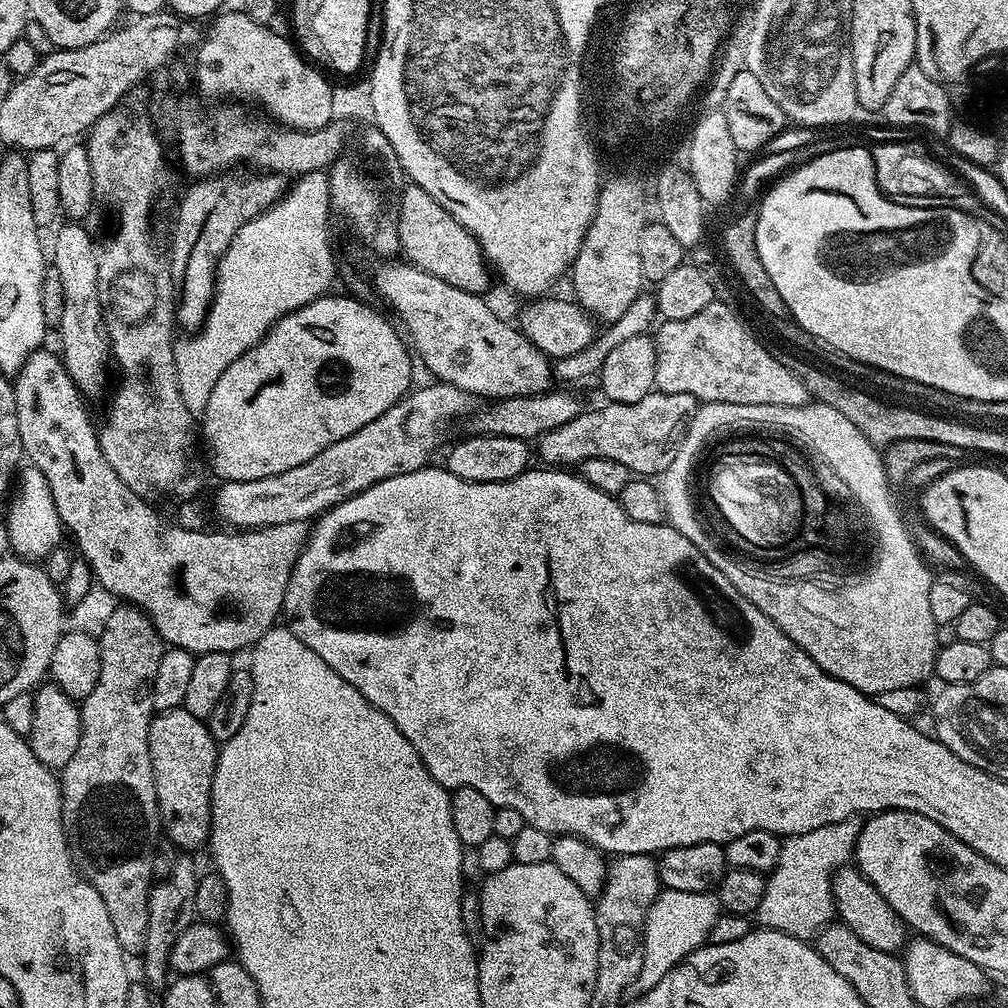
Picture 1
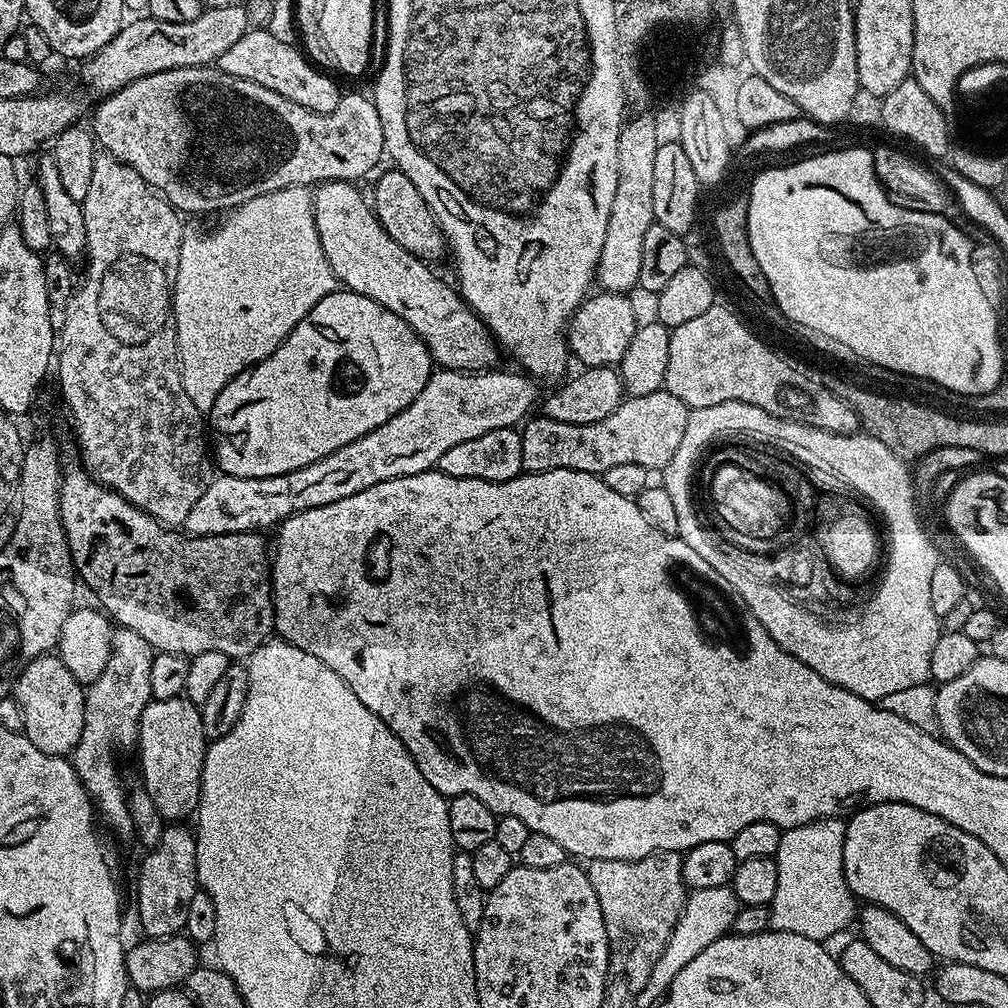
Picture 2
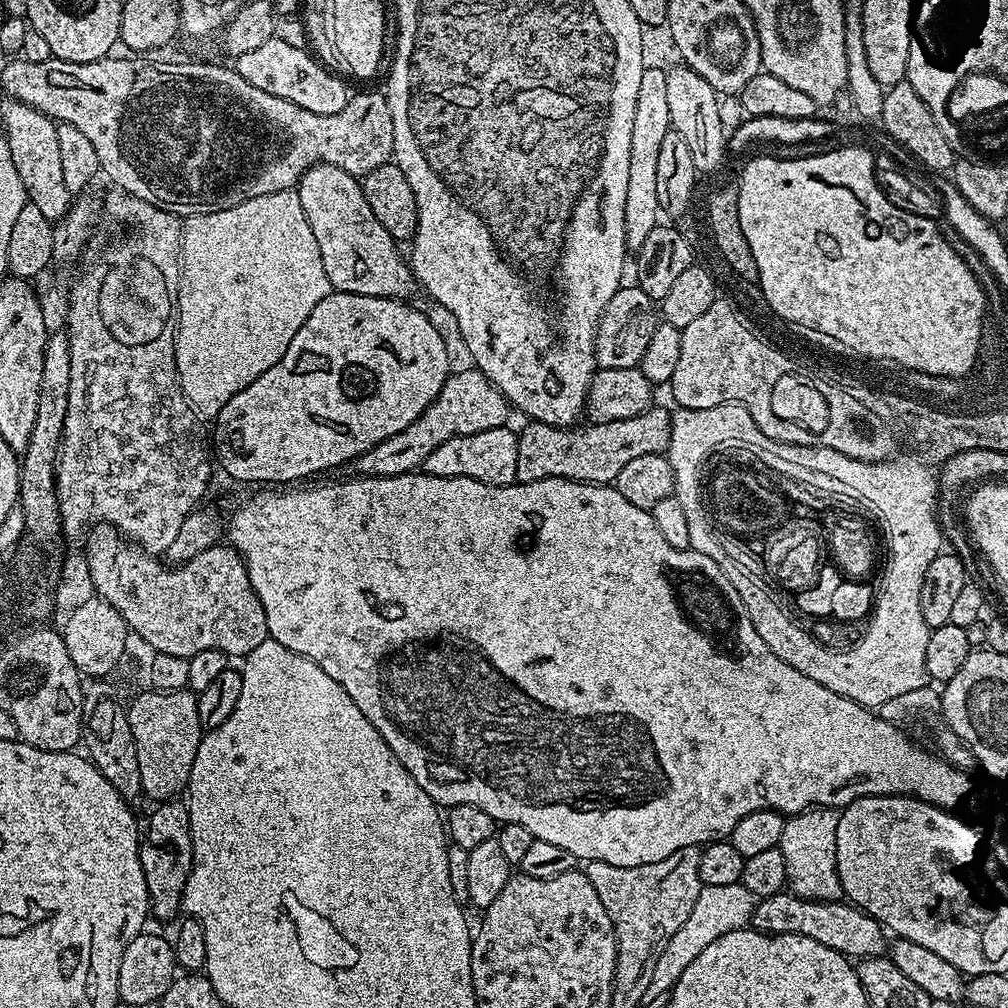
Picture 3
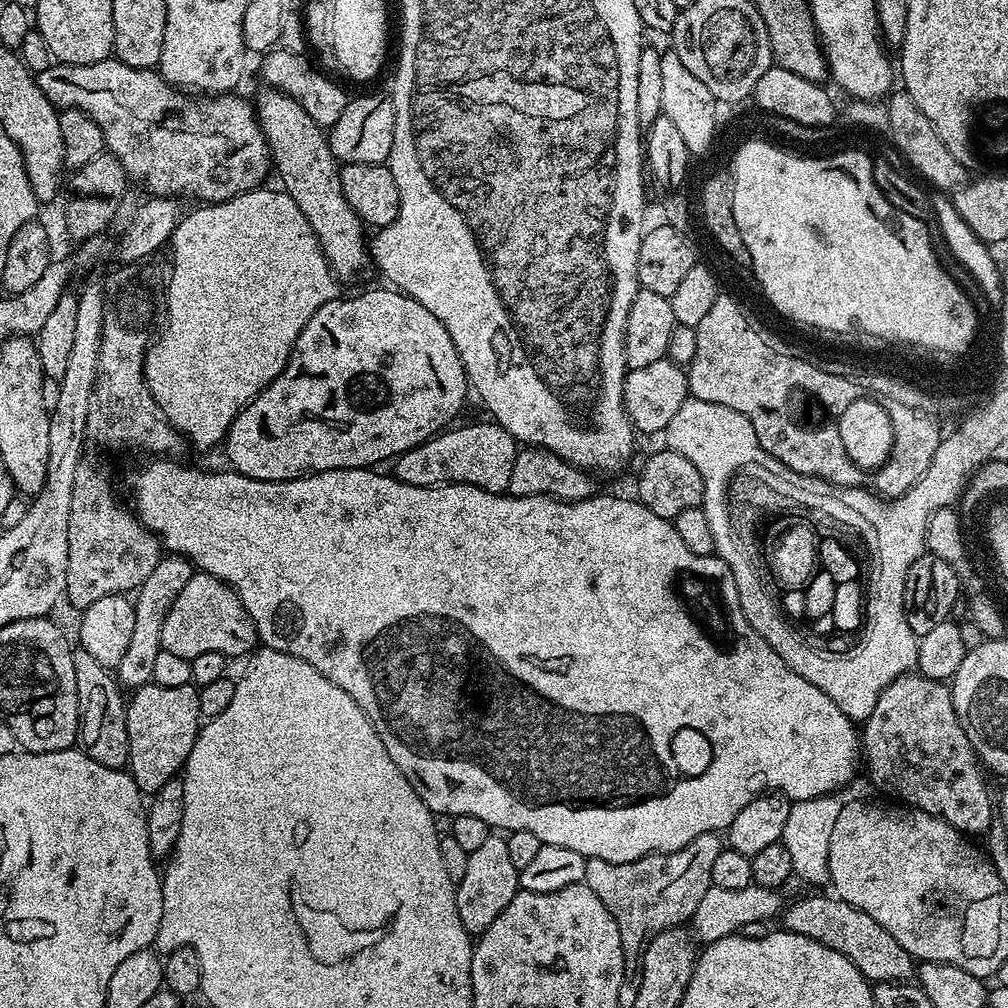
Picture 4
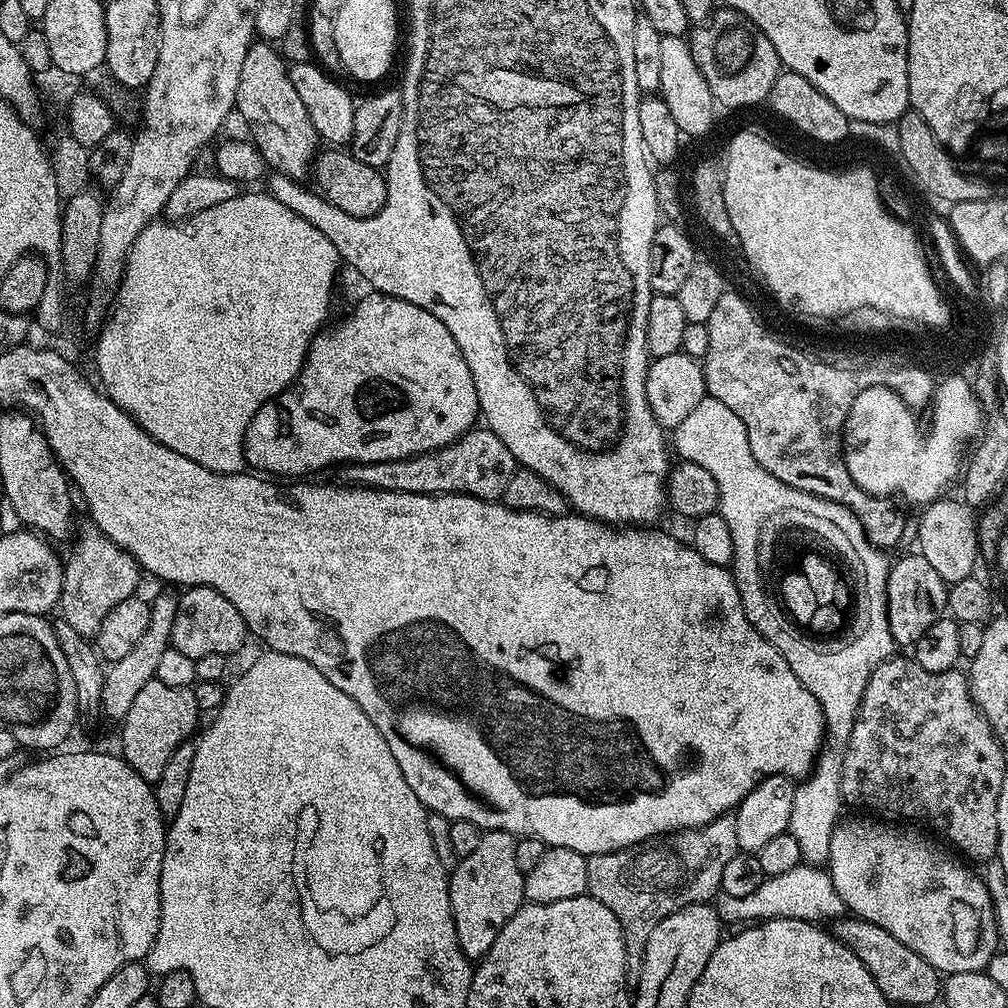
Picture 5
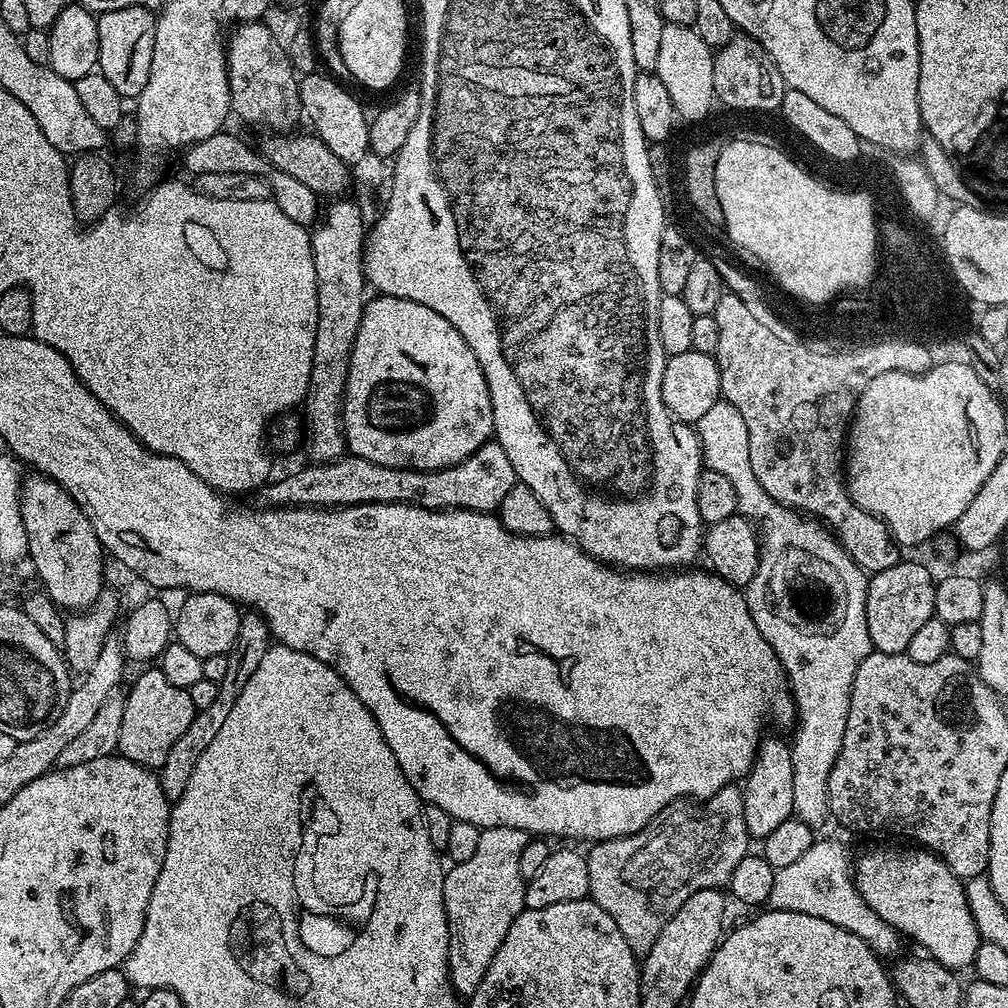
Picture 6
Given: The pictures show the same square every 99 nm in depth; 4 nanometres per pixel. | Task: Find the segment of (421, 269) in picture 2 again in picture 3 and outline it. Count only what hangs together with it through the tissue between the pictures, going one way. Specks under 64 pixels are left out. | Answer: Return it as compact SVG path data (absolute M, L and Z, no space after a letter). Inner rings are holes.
M316 164L300 176L300 183L294 190L302 202L306 222L310 222L310 230L314 230L314 242L318 242L326 278L330 278L335 291L408 298L414 289L409 261L405 253L403 256L396 249L399 248L397 241L374 216L357 177L346 170L338 170L333 164Z

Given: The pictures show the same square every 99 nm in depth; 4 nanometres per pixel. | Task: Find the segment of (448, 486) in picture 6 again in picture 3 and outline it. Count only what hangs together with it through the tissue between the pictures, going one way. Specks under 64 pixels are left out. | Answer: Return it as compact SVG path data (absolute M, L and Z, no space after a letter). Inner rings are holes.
M511 427L482 430L482 434L466 434L450 438L450 442L442 442L438 450L430 454L423 462L423 471L430 476L445 476L446 478L474 478L490 486L506 487L517 483L518 474L518 442L517 433L511 432Z

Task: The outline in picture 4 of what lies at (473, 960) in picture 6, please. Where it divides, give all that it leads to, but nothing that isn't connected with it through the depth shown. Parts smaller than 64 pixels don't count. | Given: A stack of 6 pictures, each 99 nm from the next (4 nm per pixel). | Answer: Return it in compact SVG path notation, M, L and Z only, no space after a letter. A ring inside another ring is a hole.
M490 834L485 844L468 854L466 875L456 884L458 914L470 934L479 934L510 906L510 898L521 891L520 873L516 871L510 853L506 851L506 839L500 834Z

